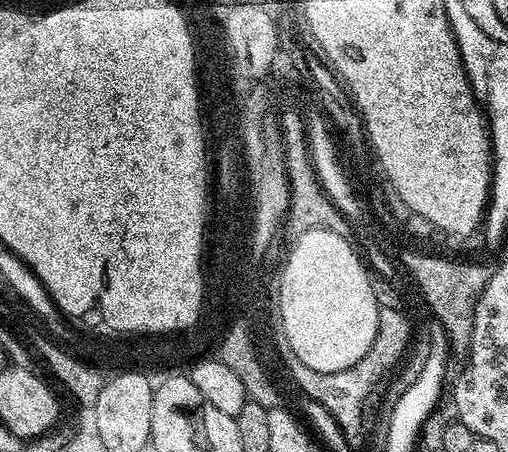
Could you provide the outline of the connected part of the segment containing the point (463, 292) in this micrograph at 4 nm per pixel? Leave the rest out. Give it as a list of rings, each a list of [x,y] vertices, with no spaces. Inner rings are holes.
[[[432,252],[432,260],[428,262],[428,300],[432,298],[433,308],[429,313],[432,315],[433,321],[440,323],[446,333],[446,339],[449,342],[449,357],[458,364],[465,363],[470,357],[470,345],[472,344],[472,316],[476,312],[476,304],[478,297],[484,292],[484,288],[488,284],[492,270],[488,265],[482,262],[453,262],[450,258],[439,256]]]

